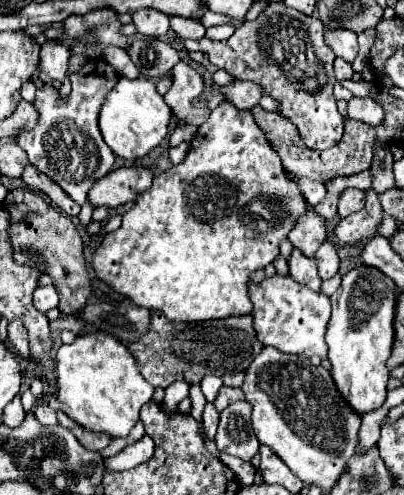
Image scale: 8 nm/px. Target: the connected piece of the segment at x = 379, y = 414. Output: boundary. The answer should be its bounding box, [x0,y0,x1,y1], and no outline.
[356,407,388,451]

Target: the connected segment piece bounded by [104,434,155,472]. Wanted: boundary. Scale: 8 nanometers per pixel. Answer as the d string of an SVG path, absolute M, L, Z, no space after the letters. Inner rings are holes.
M145 434L138 442L128 445L118 454L106 458L104 465L111 471L129 470L150 459L154 453L154 447L151 437Z

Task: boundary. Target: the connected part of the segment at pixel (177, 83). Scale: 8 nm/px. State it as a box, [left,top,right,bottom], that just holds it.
[164,61,204,121]

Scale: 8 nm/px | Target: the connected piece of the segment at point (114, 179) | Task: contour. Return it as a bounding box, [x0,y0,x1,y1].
[88,167,154,207]

